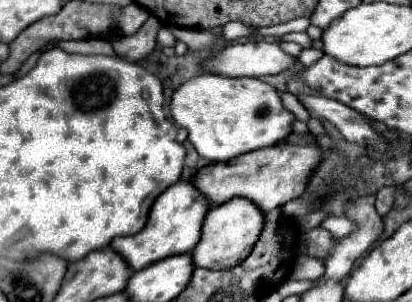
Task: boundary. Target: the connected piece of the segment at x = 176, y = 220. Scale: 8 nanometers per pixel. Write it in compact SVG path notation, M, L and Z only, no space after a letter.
M180 181L172 187L168 187L152 205L150 217L146 227L130 237L116 237L110 247L128 263L132 271L140 271L160 259L172 257L172 255L182 255L194 249L194 245L200 239L200 227L204 221L204 215L208 213L210 205L208 201L188 183Z

